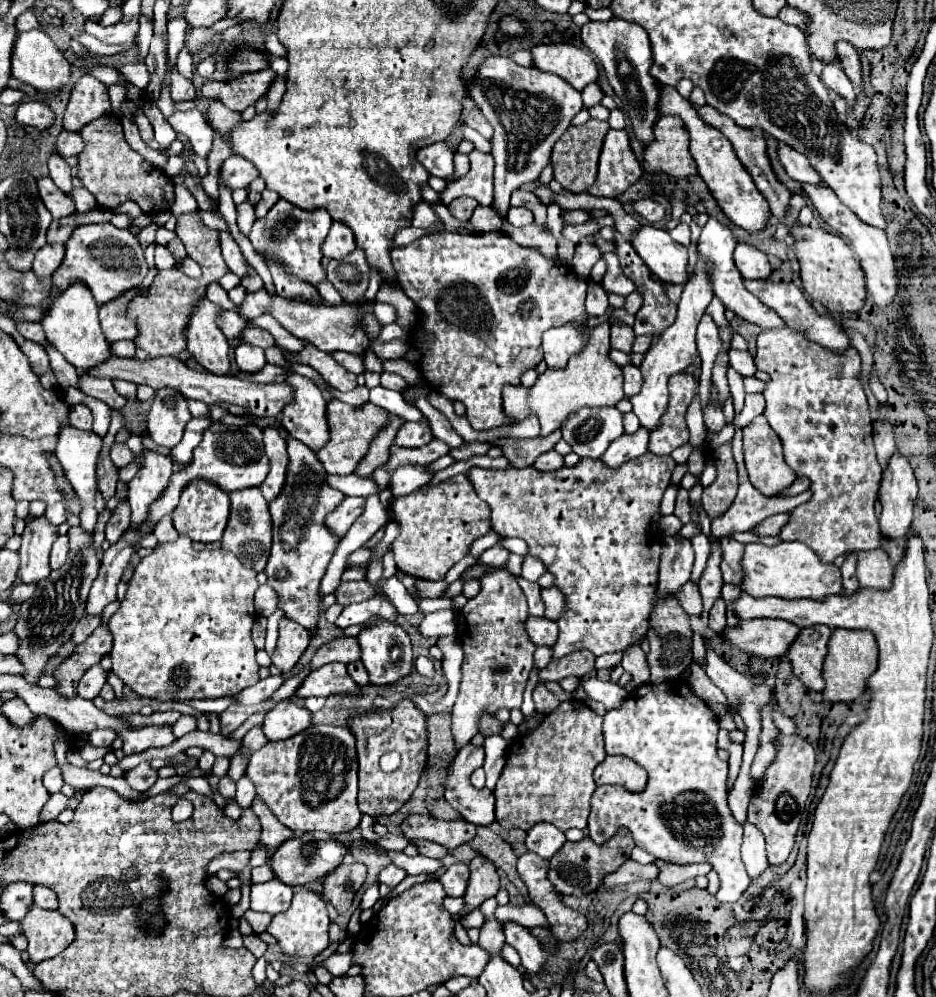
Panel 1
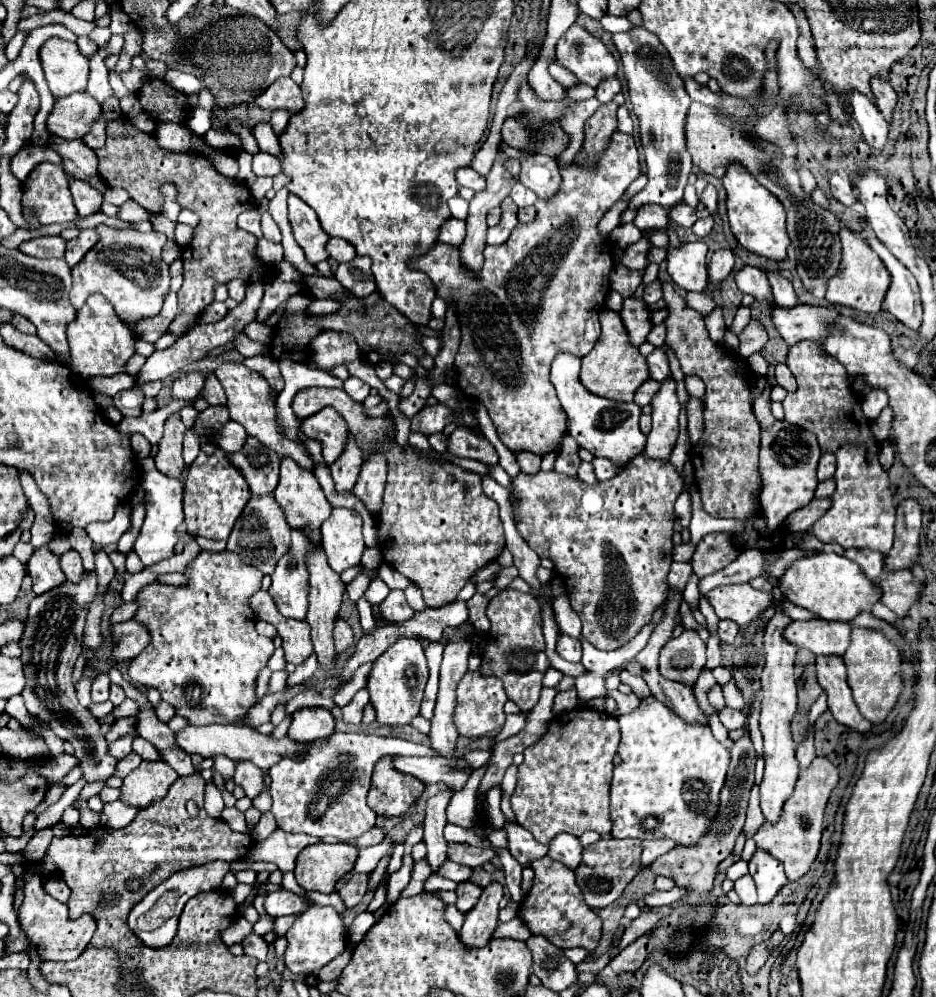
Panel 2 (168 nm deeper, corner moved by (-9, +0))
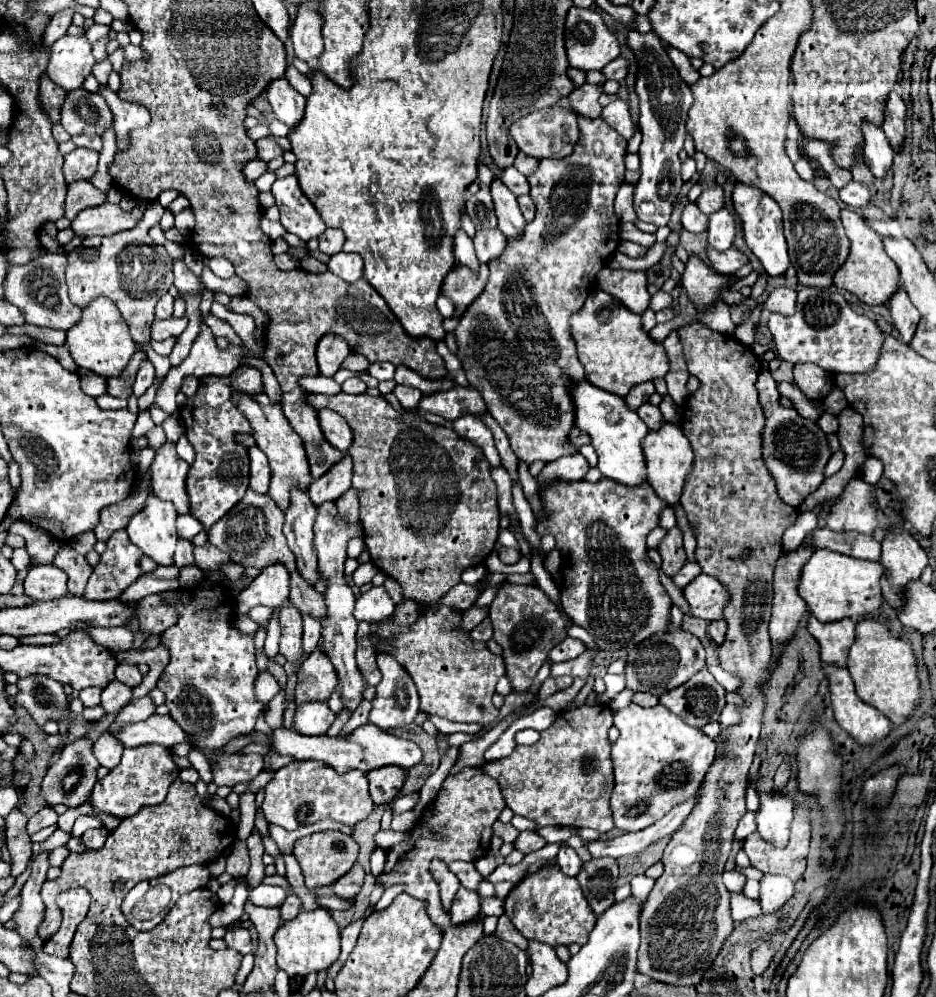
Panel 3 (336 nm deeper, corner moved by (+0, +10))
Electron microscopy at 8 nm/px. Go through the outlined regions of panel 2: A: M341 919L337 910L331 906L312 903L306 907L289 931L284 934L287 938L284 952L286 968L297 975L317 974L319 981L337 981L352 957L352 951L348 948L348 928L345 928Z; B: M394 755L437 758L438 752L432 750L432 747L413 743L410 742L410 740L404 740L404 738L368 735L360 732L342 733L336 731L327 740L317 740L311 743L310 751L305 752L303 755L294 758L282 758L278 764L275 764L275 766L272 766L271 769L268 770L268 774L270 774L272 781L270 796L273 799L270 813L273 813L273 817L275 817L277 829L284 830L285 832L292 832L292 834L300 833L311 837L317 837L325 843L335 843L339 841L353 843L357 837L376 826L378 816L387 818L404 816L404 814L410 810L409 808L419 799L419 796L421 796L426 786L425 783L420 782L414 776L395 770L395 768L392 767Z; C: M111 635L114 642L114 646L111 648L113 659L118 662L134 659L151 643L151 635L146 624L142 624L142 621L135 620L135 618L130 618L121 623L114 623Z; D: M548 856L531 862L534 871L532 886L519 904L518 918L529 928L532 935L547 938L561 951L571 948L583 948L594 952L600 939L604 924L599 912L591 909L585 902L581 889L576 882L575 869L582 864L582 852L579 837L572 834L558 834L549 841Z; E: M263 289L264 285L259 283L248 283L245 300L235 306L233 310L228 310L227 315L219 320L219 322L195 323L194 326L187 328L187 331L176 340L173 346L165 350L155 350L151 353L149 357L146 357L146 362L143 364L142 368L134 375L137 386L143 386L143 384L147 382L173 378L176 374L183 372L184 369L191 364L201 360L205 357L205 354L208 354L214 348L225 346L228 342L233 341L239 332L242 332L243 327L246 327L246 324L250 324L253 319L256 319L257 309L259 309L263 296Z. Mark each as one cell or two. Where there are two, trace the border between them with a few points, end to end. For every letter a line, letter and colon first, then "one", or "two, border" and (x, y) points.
A: two, border (347, 946), (341, 954), (327, 963), (317, 973)
B: two, border (393, 755), (383, 756), (371, 772), (365, 800), (378, 815)
C: one
D: two, border (548, 854), (552, 859), (557, 859), (573, 871)
E: one

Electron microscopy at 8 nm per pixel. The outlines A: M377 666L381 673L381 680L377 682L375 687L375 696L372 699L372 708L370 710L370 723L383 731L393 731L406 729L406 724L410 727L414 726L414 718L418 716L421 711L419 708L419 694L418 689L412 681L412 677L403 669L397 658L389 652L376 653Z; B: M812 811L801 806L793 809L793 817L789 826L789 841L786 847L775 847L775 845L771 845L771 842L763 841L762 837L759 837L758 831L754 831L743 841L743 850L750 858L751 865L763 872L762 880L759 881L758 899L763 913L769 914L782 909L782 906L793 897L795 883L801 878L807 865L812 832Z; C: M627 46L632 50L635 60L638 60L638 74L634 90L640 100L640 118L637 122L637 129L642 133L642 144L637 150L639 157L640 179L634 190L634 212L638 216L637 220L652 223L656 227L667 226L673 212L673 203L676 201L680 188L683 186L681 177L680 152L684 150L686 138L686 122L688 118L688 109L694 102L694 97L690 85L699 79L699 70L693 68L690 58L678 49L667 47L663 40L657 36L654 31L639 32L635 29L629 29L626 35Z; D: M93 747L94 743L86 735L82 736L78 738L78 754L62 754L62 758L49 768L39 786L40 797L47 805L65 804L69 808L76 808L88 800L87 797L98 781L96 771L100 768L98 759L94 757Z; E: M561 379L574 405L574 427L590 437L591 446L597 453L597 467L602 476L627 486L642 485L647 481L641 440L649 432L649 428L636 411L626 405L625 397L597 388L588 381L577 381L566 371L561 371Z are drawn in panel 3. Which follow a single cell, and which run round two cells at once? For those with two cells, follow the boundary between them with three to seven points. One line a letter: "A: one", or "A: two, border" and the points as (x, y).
A: one
B: two, border (763, 873), (780, 873), (795, 882)
C: two, border (667, 47), (667, 55), (673, 66), (680, 77), (689, 85)
D: one
E: one

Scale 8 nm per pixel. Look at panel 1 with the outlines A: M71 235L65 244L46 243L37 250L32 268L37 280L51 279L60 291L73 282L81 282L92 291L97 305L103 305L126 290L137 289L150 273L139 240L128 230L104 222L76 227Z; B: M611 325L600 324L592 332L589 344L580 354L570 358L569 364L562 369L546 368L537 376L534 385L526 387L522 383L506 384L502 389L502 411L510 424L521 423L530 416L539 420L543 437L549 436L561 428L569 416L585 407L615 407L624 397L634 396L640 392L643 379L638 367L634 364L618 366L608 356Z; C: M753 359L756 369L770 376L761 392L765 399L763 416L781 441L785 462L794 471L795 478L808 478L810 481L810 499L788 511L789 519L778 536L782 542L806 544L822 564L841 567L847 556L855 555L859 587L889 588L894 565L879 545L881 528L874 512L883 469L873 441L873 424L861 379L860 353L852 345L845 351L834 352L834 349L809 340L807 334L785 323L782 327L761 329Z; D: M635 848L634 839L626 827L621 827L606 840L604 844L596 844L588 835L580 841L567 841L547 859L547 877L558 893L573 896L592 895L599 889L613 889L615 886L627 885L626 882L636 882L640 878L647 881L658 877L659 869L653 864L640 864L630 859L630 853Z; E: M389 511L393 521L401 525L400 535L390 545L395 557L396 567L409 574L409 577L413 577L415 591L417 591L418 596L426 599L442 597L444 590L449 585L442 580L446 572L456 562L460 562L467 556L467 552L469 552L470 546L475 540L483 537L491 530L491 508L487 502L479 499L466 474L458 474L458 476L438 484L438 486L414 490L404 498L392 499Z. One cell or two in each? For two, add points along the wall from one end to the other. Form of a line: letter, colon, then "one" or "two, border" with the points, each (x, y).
A: two, border (65, 244), (62, 261), (52, 272), (51, 278)
B: two, border (621, 368), (622, 389), (625, 396)
C: two, border (879, 546), (871, 549), (845, 551), (838, 555), (833, 560), (833, 563)
D: two, border (629, 859), (626, 859), (601, 879), (600, 885), (602, 887)
E: two, border (414, 580), (420, 578), (442, 581)

